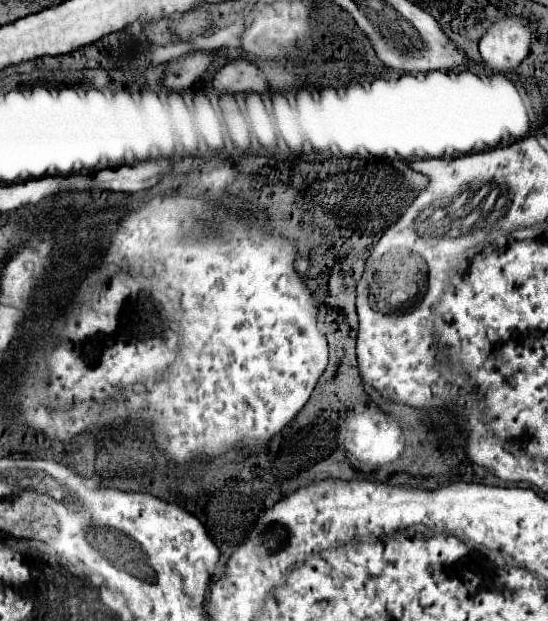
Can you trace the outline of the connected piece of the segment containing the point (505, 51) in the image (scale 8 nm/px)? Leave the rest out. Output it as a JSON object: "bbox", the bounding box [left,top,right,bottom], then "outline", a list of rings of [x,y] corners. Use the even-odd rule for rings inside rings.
{"bbox":[482,18,530,74],"outline":[[[502,18],[482,36],[484,66],[498,74],[514,72],[530,52],[530,28],[520,18]]]}

